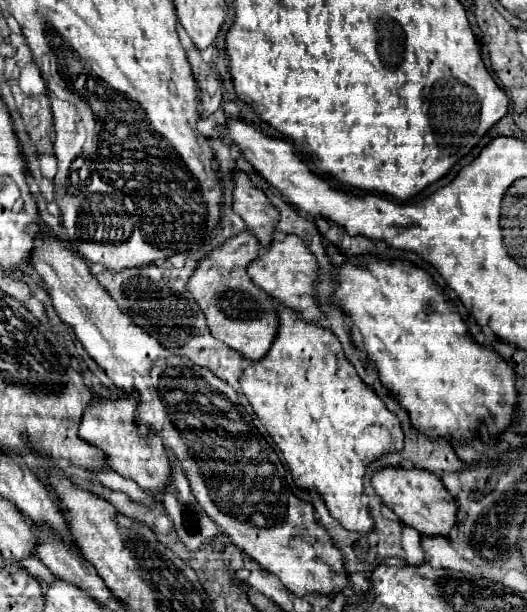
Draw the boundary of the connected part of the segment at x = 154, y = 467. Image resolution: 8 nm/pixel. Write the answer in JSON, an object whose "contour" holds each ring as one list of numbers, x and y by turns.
{"contour":[[128,395,126,399,118,399,118,401,106,401,104,405,92,403,84,411,78,435,80,435,80,439,84,439,90,445,96,445,104,451,110,469,114,469,122,477,136,481,144,491,162,495,166,491,166,487,172,483,170,459,166,455,166,449,164,449,160,437,150,435,144,439,138,435,136,417,134,417,137,406,136,395]]}

